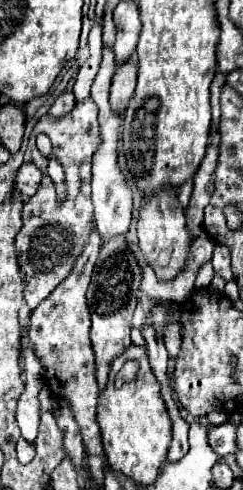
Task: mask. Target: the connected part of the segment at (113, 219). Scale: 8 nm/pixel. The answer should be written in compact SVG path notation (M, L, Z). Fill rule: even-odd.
M103 49L103 61L99 67L99 73L93 81L91 87L91 99L97 105L99 111L99 127L101 127L101 147L95 153L93 159L93 179L91 179L91 187L93 187L93 207L95 207L95 225L97 231L101 235L101 241L107 243L107 239L113 239L115 235L125 235L131 223L131 209L133 209L133 191L129 189L127 181L121 175L121 169L117 165L117 141L119 141L119 127L121 127L121 117L117 117L111 107L109 107L109 85L113 79L117 65L115 65L115 57L111 49Z

